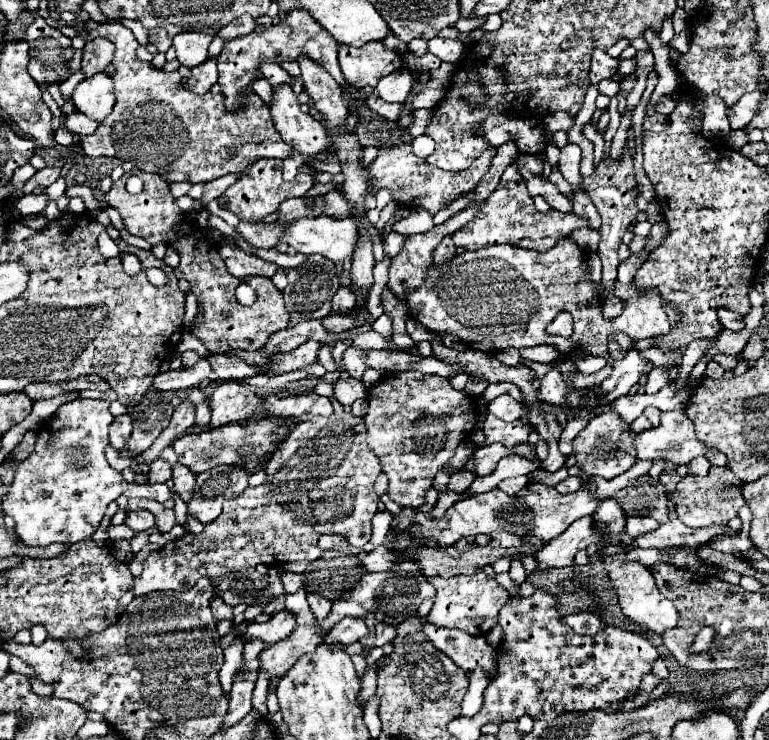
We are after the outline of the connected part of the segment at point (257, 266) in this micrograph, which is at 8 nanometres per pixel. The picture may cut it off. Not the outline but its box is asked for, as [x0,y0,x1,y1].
[220,245,276,279]

